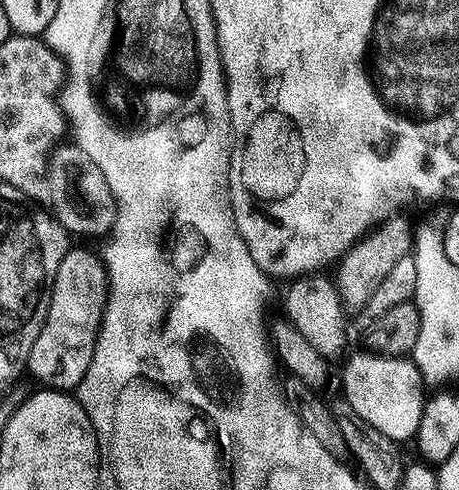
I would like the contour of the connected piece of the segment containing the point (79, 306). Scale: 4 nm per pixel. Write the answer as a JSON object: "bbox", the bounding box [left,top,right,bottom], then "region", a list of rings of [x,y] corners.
{"bbox":[26,247,110,393],"region":[[[82,247],[67,250],[60,269],[56,269],[44,325],[36,337],[36,345],[32,345],[32,353],[26,358],[29,374],[34,374],[43,388],[70,393],[80,385],[96,353],[109,296],[110,278],[105,262]]]}

